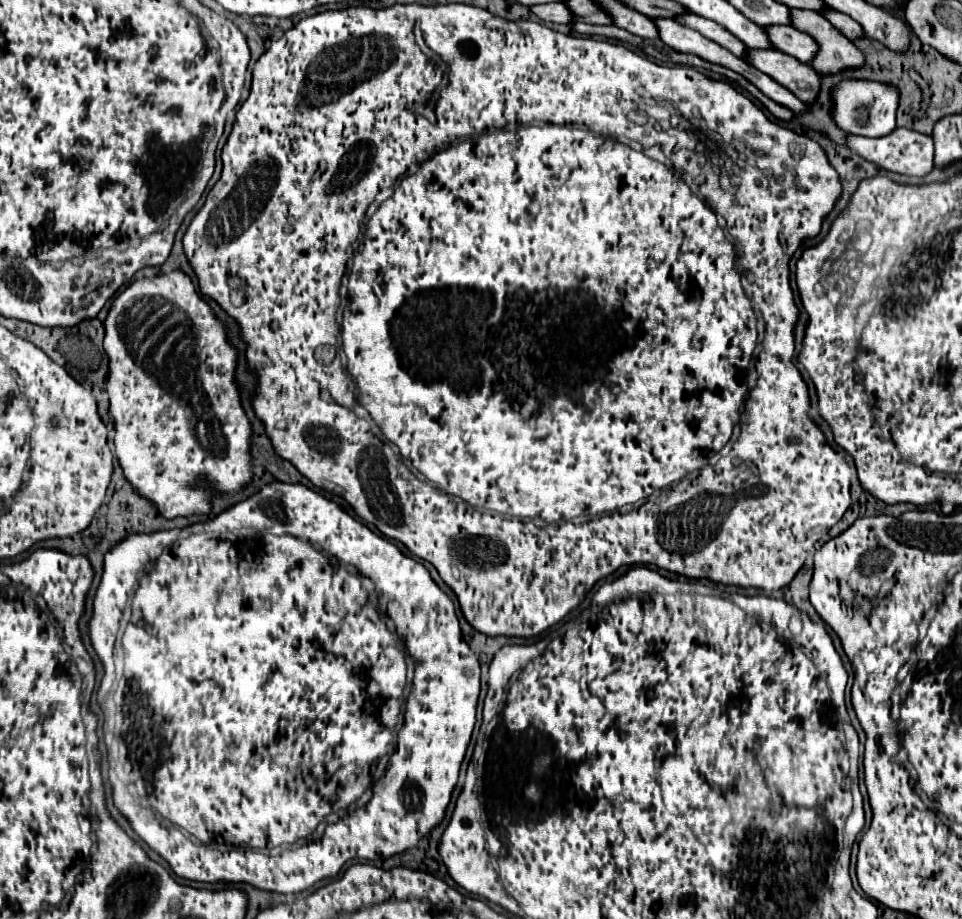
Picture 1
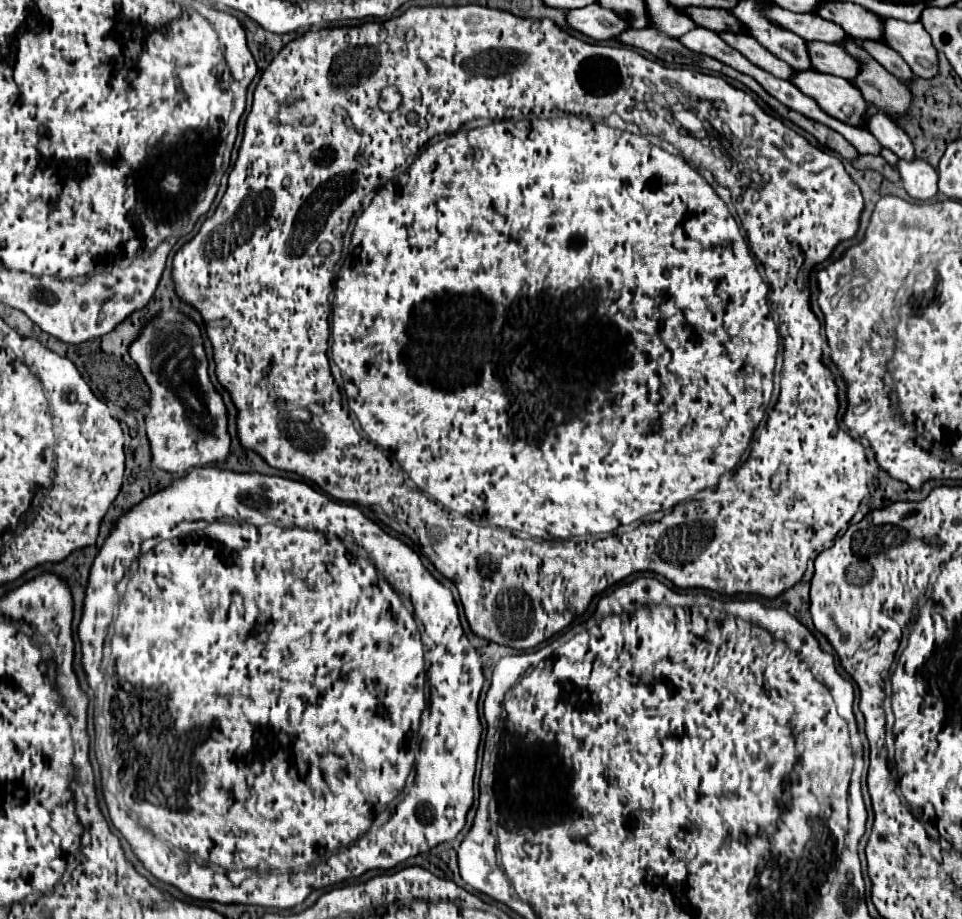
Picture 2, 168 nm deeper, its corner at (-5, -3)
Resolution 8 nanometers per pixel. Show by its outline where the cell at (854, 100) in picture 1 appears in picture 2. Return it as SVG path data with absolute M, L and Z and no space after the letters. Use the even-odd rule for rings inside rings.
M875 113L867 119L867 131L877 137L883 147L889 147L897 157L913 159L915 151L907 133L885 113Z

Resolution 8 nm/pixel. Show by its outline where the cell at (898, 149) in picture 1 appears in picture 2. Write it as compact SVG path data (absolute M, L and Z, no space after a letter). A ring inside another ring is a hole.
M915 157L911 161L899 159L897 173L905 191L915 199L931 199L937 193L937 169L925 159Z

